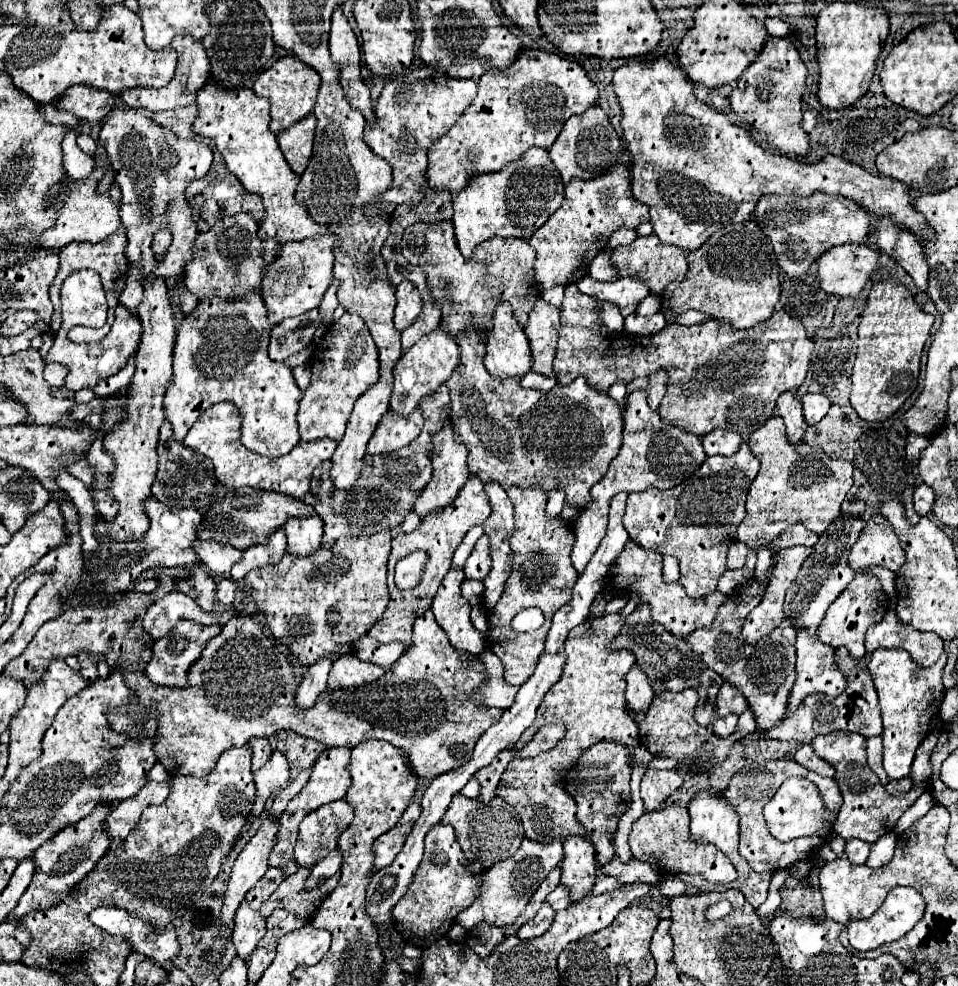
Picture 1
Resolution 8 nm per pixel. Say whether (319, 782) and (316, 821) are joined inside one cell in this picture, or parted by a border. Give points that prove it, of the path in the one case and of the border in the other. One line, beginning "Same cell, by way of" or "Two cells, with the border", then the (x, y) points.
Two cells, with the border (294, 860), (294, 849), (298, 840), (298, 827), (305, 819), (305, 816), (331, 802), (345, 799)

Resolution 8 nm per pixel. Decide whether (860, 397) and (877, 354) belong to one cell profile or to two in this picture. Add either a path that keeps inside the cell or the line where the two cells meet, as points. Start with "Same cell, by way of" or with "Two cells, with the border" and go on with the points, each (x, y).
Same cell, by way of (865, 363)

